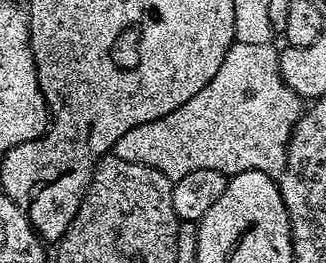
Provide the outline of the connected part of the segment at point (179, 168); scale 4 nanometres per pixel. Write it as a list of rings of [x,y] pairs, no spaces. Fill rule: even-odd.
[[[239,39],[229,47],[217,75],[213,75],[213,79],[209,79],[209,83],[205,83],[205,87],[201,87],[193,99],[181,103],[177,111],[169,111],[169,115],[153,119],[153,123],[141,123],[141,127],[125,131],[125,135],[117,139],[113,153],[129,163],[141,163],[161,171],[161,175],[165,175],[172,183],[181,179],[181,175],[189,175],[189,171],[206,169],[228,175],[241,171],[278,175],[287,166],[287,143],[304,108],[301,98],[281,79],[279,49],[274,44],[261,43],[257,39]]]

